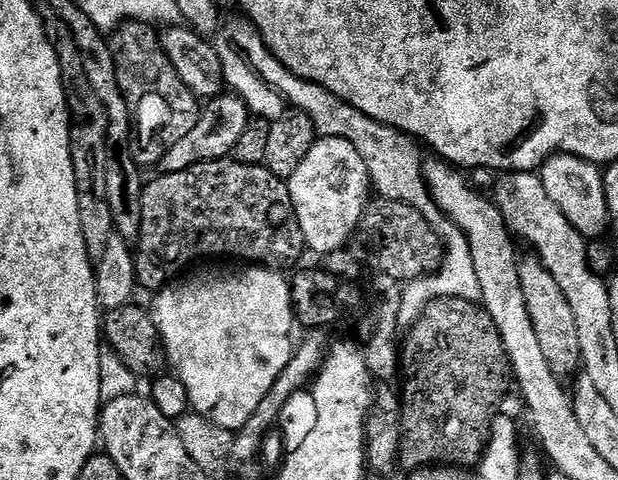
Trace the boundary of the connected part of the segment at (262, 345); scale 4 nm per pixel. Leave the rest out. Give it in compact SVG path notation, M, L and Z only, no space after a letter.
M243 267L240 273L223 273L220 277L184 276L154 294L155 309L153 308L153 316L155 326L163 340L170 368L173 370L174 376L179 377L181 383L185 383L185 391L189 391L191 409L205 419L217 423L217 427L238 431L251 418L253 411L257 411L257 407L261 407L261 399L265 399L265 395L269 395L273 383L277 383L281 371L285 371L285 367L289 363L293 352L291 328L296 328L297 322L294 307L291 303L291 282L287 277L283 278L279 273L282 272L275 267Z

